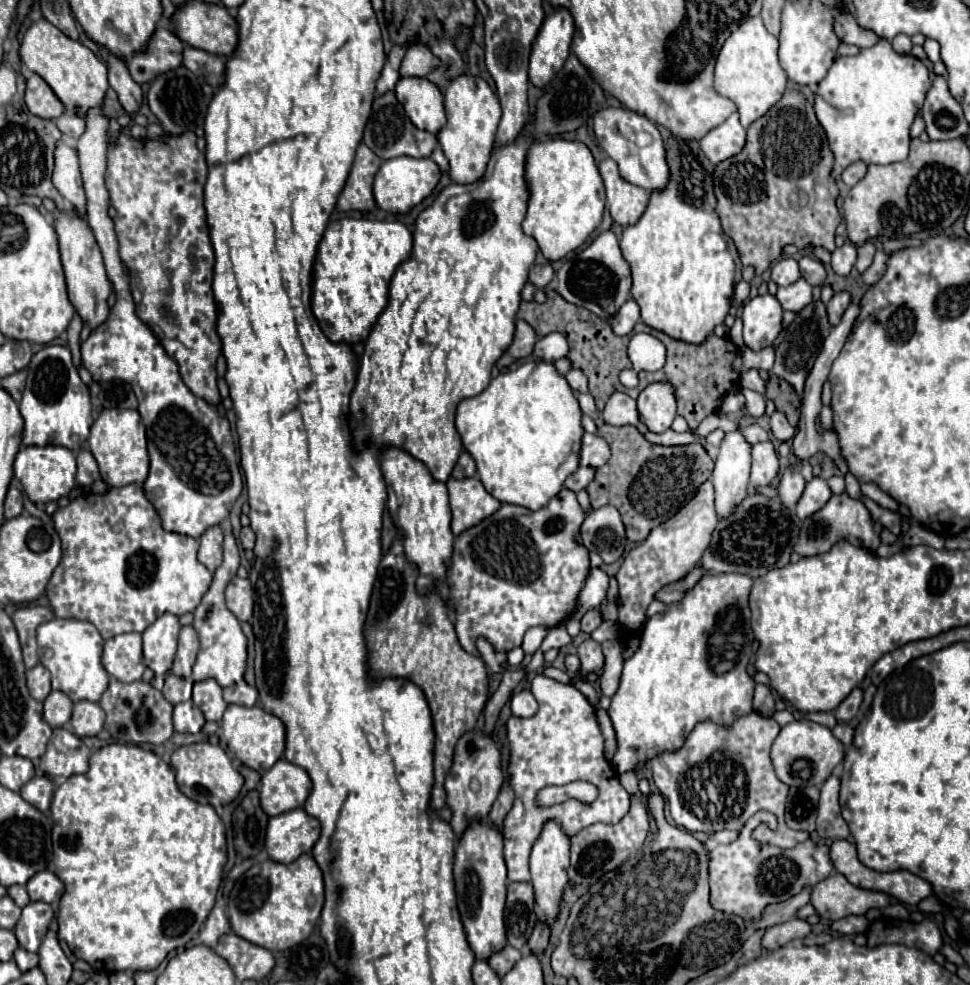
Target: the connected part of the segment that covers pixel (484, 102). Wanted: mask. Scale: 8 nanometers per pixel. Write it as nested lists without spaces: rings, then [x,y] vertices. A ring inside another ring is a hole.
[[[459,75],[447,87],[445,113],[447,113],[447,123],[437,133],[437,141],[451,165],[449,177],[461,185],[475,183],[483,177],[487,169],[487,161],[491,159],[493,153],[495,133],[501,119],[499,99],[483,79]]]

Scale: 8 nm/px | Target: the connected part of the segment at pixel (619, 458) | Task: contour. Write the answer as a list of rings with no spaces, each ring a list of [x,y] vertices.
[[[607,423],[599,425],[597,435],[607,441],[611,459],[595,469],[593,481],[587,485],[591,507],[599,509],[601,505],[613,503],[623,517],[627,539],[633,543],[645,541],[651,529],[671,519],[683,505],[687,505],[687,501],[691,501],[691,497],[695,497],[699,485],[709,481],[713,473],[713,459],[699,441],[691,445],[663,447],[649,443],[633,425],[613,427]]]

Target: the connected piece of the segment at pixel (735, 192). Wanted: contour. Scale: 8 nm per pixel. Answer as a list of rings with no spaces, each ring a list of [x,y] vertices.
[[[787,91],[779,103],[775,103],[761,119],[757,119],[757,121],[747,129],[747,143],[745,143],[743,151],[741,151],[739,155],[735,155],[735,157],[719,163],[717,169],[715,169],[715,173],[713,173],[713,189],[715,189],[715,197],[717,197],[717,209],[715,209],[715,211],[717,211],[717,217],[721,219],[723,231],[733,239],[733,243],[735,243],[735,247],[737,247],[739,259],[741,259],[743,267],[753,267],[757,275],[765,273],[765,271],[769,269],[769,265],[781,257],[781,251],[783,251],[785,245],[797,245],[799,249],[803,249],[807,243],[811,243],[811,245],[815,245],[815,247],[817,247],[817,245],[819,245],[819,247],[825,245],[825,249],[827,249],[829,253],[833,253],[833,251],[837,249],[837,247],[835,247],[835,227],[837,227],[839,221],[841,221],[841,213],[839,213],[839,209],[837,209],[837,205],[835,205],[835,197],[837,197],[839,189],[837,189],[835,181],[831,179],[831,167],[833,167],[833,153],[831,153],[829,147],[827,147],[825,131],[821,129],[817,117],[815,117],[815,113],[813,113],[813,109],[811,109],[809,103],[807,103],[807,99],[805,99],[799,91]]]

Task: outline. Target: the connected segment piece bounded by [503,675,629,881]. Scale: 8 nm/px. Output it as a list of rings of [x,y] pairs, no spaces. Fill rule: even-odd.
[[[535,675],[531,681],[531,691],[537,691],[537,701],[539,701],[539,711],[529,717],[521,719],[511,715],[507,721],[507,741],[511,749],[511,757],[507,763],[507,773],[509,773],[509,785],[515,791],[515,803],[509,815],[505,817],[503,823],[503,839],[505,839],[505,863],[507,863],[507,877],[509,881],[529,881],[529,855],[531,855],[531,845],[535,843],[535,837],[543,831],[543,821],[559,821],[563,825],[563,831],[567,837],[573,837],[579,833],[579,829],[585,829],[587,825],[595,823],[615,823],[621,821],[627,815],[629,809],[629,795],[621,787],[611,763],[603,755],[603,735],[599,731],[597,719],[595,719],[595,707],[587,701],[587,697],[573,685],[563,685],[557,683],[545,675]],[[573,781],[587,781],[599,789],[599,801],[593,801],[591,805],[585,805],[581,801],[565,801],[561,805],[553,805],[549,809],[535,807],[535,795],[539,789],[547,785],[567,785]]]

